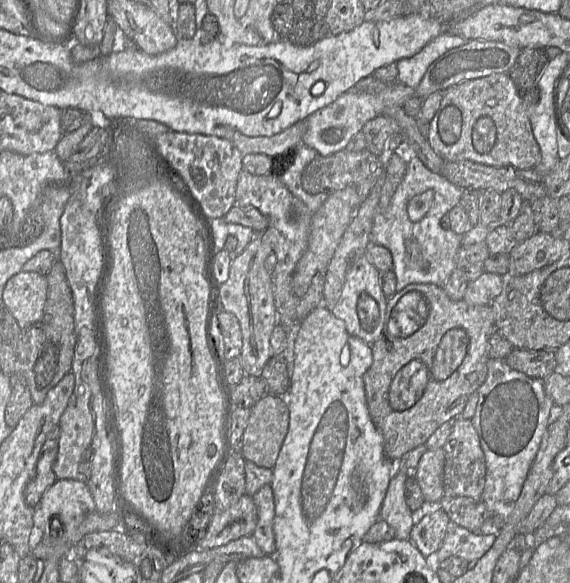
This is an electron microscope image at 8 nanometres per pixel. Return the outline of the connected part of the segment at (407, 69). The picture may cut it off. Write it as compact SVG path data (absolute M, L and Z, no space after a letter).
M452 33L440 34L414 56L396 62L398 68L397 81L416 89L432 62L447 51L463 46L467 42L467 39Z

